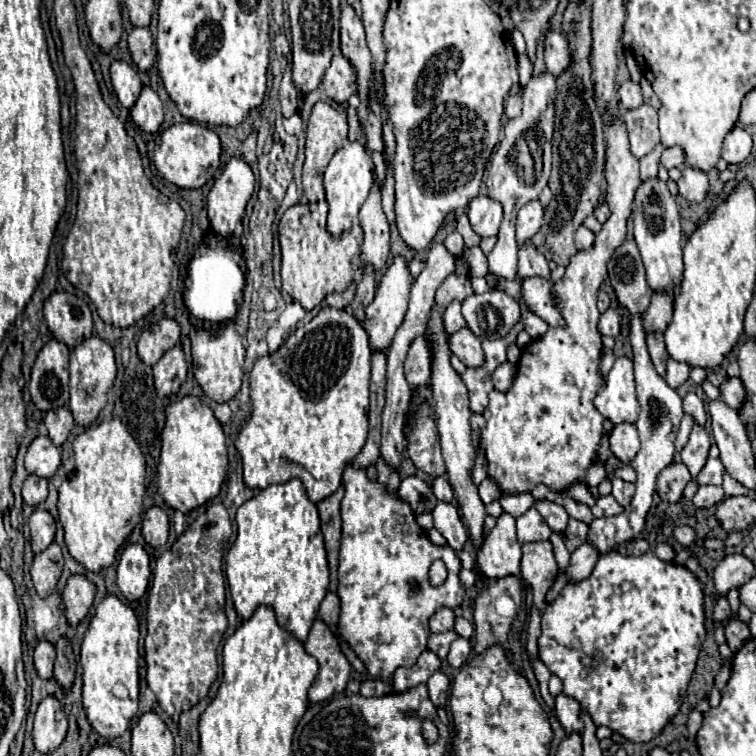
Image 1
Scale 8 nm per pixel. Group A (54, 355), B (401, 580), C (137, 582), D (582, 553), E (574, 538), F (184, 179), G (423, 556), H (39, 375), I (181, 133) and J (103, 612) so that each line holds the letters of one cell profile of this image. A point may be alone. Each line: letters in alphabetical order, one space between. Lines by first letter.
A H
B G
C
D
E
F I
J

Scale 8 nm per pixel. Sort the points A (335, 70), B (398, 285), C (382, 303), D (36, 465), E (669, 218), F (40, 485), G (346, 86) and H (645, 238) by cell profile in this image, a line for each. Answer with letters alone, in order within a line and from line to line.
A G
B C
D
E H
F

